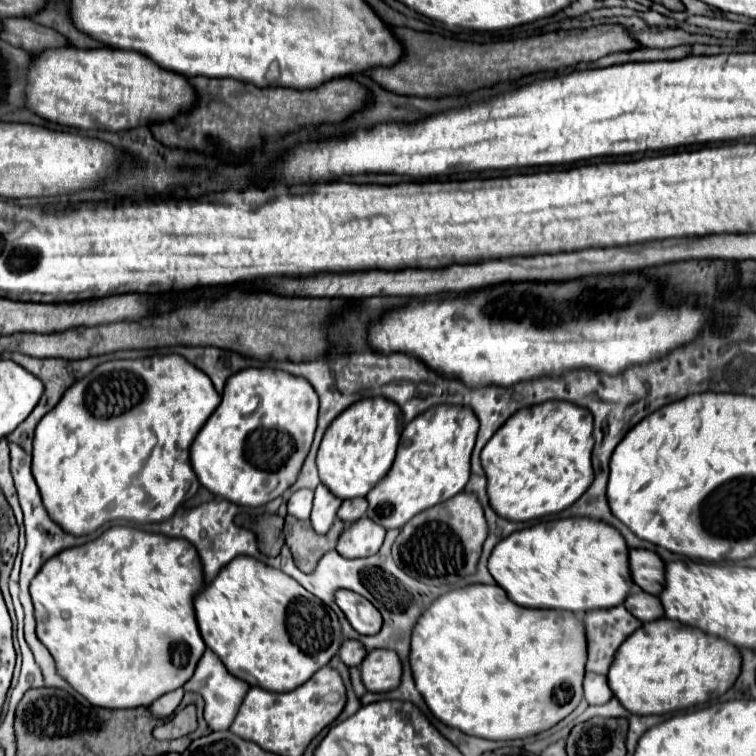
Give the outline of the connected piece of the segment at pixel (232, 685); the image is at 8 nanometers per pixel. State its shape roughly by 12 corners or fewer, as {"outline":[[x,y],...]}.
{"outline":[[207,649],[185,691],[201,693],[205,721],[225,731],[249,691]]}

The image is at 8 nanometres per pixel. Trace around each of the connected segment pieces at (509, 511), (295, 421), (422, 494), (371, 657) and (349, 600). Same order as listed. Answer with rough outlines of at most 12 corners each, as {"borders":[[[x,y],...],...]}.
{"borders":[[[521,409],[481,451],[497,515],[531,521],[591,485],[593,415]],[[263,367],[229,377],[191,445],[203,487],[261,507],[299,477],[319,399]],[[461,405],[407,423],[367,517],[401,529],[461,493],[479,421]],[[373,649],[359,665],[371,693],[399,685],[401,663],[389,649]],[[339,589],[335,603],[359,635],[381,629],[379,611],[361,595]]]}

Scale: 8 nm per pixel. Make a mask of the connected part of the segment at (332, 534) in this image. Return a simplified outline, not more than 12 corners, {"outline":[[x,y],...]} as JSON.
{"outline":[[285,517],[285,541],[303,573],[333,551],[345,531],[341,519],[327,535],[309,521]]}

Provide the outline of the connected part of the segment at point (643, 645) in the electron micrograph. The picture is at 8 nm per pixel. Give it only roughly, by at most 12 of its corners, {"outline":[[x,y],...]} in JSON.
{"outline":[[667,617],[615,653],[609,687],[633,715],[723,695],[725,639]]}

